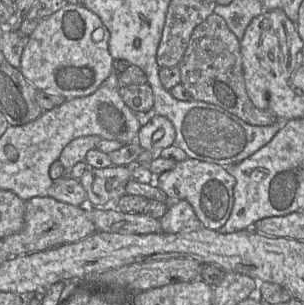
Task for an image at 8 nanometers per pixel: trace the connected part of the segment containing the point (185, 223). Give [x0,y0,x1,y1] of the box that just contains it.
[160,200,203,233]

